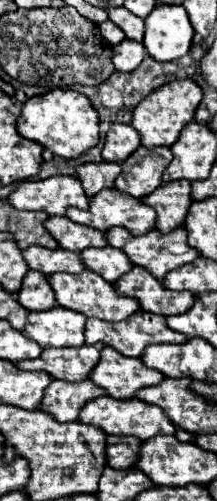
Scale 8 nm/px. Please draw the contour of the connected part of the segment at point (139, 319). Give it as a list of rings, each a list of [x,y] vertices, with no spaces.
[[[137,311],[129,319],[119,321],[119,323],[109,323],[109,321],[101,321],[101,319],[87,319],[85,345],[95,345],[97,341],[117,349],[125,357],[141,357],[141,351],[151,343],[177,343],[177,345],[181,345],[187,339],[185,339],[185,335],[177,335],[177,331],[169,331],[169,327],[165,327],[165,317]]]

